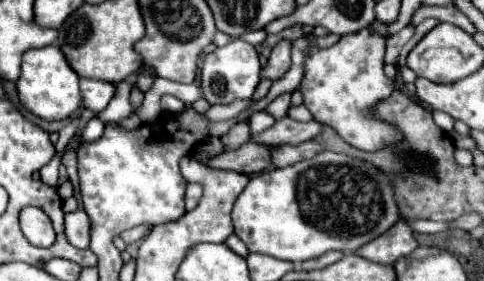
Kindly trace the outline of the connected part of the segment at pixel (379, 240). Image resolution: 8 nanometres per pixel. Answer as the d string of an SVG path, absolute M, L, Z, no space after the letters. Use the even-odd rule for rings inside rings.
M400 219L394 227L390 227L384 235L372 239L370 243L362 245L356 255L380 263L380 265L392 265L396 263L400 257L410 255L414 249L418 247L414 233L410 231L410 227Z

